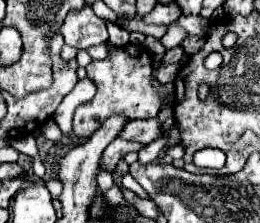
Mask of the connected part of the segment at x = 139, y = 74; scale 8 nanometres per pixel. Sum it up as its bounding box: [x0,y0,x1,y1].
[73,44,173,138]

